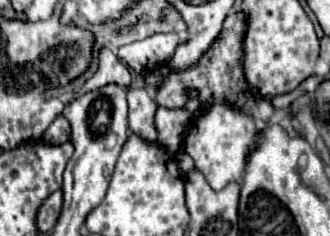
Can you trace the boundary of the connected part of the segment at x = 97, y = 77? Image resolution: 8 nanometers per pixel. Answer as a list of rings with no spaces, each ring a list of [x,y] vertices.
[[[100,50],[100,66],[98,66],[98,72],[94,74],[94,78],[90,78],[78,92],[78,94],[84,94],[88,90],[98,90],[100,86],[106,86],[106,84],[118,84],[122,88],[128,88],[130,84],[130,72],[128,68],[108,50]]]

